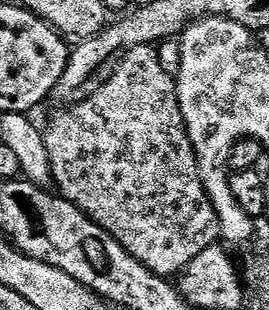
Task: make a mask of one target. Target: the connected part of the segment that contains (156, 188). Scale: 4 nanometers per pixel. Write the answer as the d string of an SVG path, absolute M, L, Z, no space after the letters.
M155 46L139 47L130 53L126 53L126 57L122 61L122 65L118 65L114 77L110 77L110 81L106 81L106 85L102 85L102 89L98 89L98 93L86 97L86 101L74 104L74 106L67 108L63 113L65 115L60 115L53 121L52 128L49 131L45 130L43 132L46 153L50 157L51 182L53 184L56 183L57 188L55 187L55 190L63 198L71 201L83 215L93 219L103 231L109 231L124 246L126 253L132 255L133 258L144 265L146 269L152 271L153 274L160 275L163 279L171 280L173 277L183 273L190 265L190 261L194 261L194 257L198 257L198 253L202 253L202 249L210 249L217 246L220 239L220 226L218 225L218 217L214 213L212 196L202 185L196 154L192 148L192 142L182 117L182 105L178 101L178 89L176 88L175 78L170 73L166 73L166 69L162 69L162 61L158 61L158 53Z

